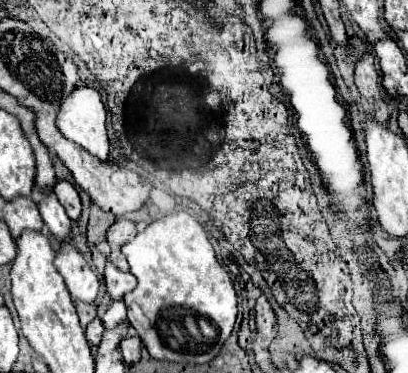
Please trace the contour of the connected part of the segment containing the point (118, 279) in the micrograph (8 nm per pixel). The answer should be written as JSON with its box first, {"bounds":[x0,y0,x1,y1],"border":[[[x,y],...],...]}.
{"bounds":[105,262,137,300],"border":[[[107,262],[105,286],[107,286],[107,292],[109,292],[111,300],[123,300],[123,296],[127,292],[131,292],[135,288],[135,284],[137,284],[137,280],[131,272],[121,272],[111,262]]]}

